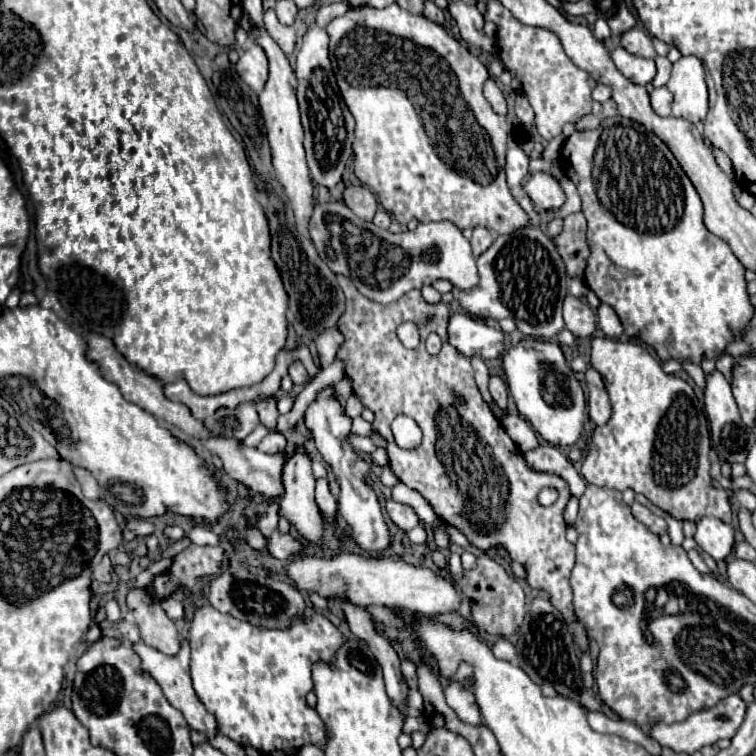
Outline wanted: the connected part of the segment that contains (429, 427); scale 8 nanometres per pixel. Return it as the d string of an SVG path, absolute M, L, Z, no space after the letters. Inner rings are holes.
M337 276L337 280L347 296L347 310L337 324L345 336L345 342L337 350L337 360L345 366L353 394L361 400L363 408L375 414L371 426L387 440L393 474L409 488L421 492L433 510L445 522L463 530L479 550L503 546L515 562L525 566L529 586L549 594L551 604L565 616L575 642L587 648L587 632L573 616L573 592L569 586L575 564L575 546L565 540L567 526L563 520L563 508L571 498L569 486L557 474L531 470L517 444L483 402L471 362L447 342L449 308L443 302L427 304L421 290L411 290L397 302L383 306L359 294L347 276ZM405 320L419 326L421 344L415 350L407 350L395 334L397 326ZM429 332L437 332L443 342L437 356L429 356L425 350ZM397 414L405 414L419 424L423 440L417 448L403 450L395 444L389 422ZM541 488L555 488L559 492L553 506L545 508L537 502Z

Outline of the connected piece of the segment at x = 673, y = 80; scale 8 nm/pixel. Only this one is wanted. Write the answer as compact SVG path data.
M681 56L673 64L667 88L673 94L673 116L685 118L695 126L705 122L709 100L705 70L699 58Z

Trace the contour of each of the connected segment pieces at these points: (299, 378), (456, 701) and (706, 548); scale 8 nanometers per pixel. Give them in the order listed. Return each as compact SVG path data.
M293 362L293 364L289 366L289 376L293 378L295 384L307 384L307 382L309 382L309 375L301 362Z
M469 664L459 666L457 674L449 682L449 686L445 688L445 698L461 722L471 724L471 726L481 726L481 712L475 702L475 696L463 688L463 680L471 676L471 670L473 668Z
M701 518L697 522L695 542L703 552L707 552L713 560L725 560L733 552L733 528L717 518Z

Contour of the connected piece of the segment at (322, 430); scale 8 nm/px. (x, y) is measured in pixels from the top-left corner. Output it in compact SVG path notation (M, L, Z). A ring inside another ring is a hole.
M331 386L323 388L317 394L317 400L307 408L305 424L313 432L317 450L329 462L329 466L333 468L333 474L335 474L335 478L337 478L337 482L341 486L339 510L341 510L343 518L347 520L347 524L351 526L353 538L357 540L357 544L363 550L381 552L383 548L389 546L389 530L385 526L379 500L377 500L375 492L371 490L371 486L365 482L365 472L371 468L371 464L361 460L357 456L357 452L347 444L347 434L351 432L351 418L345 416L339 400L333 396L333 388Z

